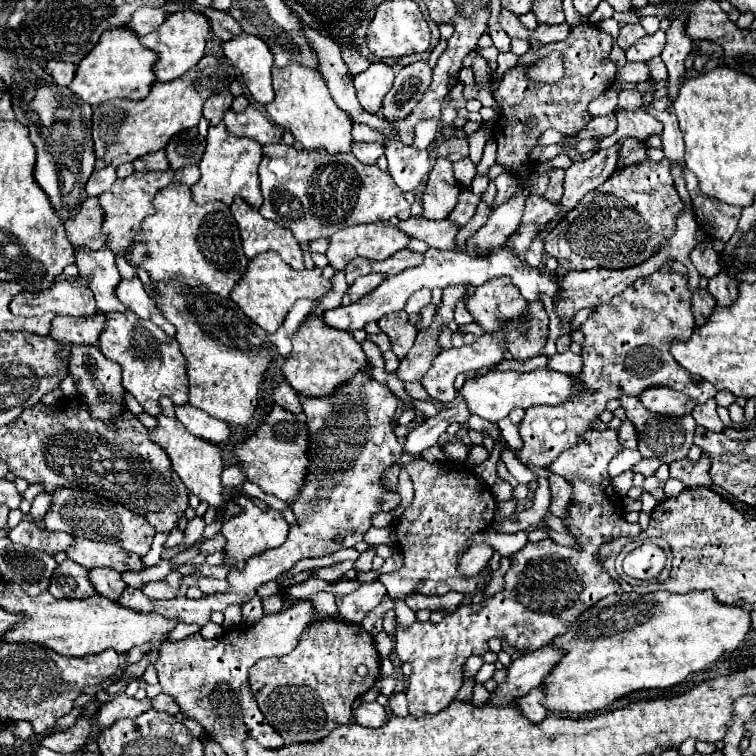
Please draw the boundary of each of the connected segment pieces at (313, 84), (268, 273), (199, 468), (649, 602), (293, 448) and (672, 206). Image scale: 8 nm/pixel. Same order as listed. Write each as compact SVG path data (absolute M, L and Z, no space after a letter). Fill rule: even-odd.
M288 64L286 68L274 66L272 80L274 80L276 98L266 106L266 110L278 126L288 130L294 136L294 140L304 146L304 150L320 148L326 150L328 154L350 152L352 116L348 116L348 112L342 112L336 106L320 72L300 64Z
M264 252L260 256L256 256L254 260L250 260L246 274L242 276L242 280L236 284L236 288L230 292L230 298L242 308L242 312L254 320L260 328L264 328L266 332L276 332L280 328L280 324L286 320L288 310L302 298L308 300L318 300L322 298L328 290L332 288L330 280L326 280L322 276L322 270L316 266L312 270L294 270L288 264L284 264L284 260L276 254L276 252Z
M160 398L160 404L162 404L162 414L158 416L158 428L156 430L150 430L150 436L156 444L160 444L170 460L172 460L172 468L174 472L180 476L180 480L186 484L186 488L198 496L200 502L206 502L208 506L214 506L216 512L228 520L232 516L236 516L242 508L236 504L236 496L246 496L240 488L232 488L230 496L224 498L224 486L220 482L220 476L226 468L226 462L224 462L224 456L222 456L222 448L220 446L214 446L206 440L200 440L198 436L192 436L182 424L180 420L176 420L176 414L174 414L174 404L170 398Z
M708 590L672 594L672 592L620 592L606 596L596 602L588 612L584 612L566 634L556 636L556 644L566 650L566 656L556 664L556 668L546 676L544 686L548 698L544 706L548 712L556 714L590 714L606 710L616 698L626 696L642 688L670 688L686 680L692 672L698 672L714 664L722 654L740 648L752 630L750 612L742 606L726 606L716 600Z
M274 406L254 436L236 446L234 454L244 466L246 478L258 484L266 494L272 494L284 502L294 502L300 498L310 464L310 436L306 422L300 422L292 412Z
M666 158L662 162L646 160L626 166L584 196L584 200L546 234L546 252L558 260L562 272L636 266L648 260L658 250L660 240L674 232L674 218L680 208L682 202Z

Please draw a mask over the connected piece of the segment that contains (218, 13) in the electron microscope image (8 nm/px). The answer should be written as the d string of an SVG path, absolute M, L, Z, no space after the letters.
M202 10L206 14L206 18L210 20L212 32L220 38L220 40L232 40L234 36L242 34L240 24L232 18L232 14L228 10Z

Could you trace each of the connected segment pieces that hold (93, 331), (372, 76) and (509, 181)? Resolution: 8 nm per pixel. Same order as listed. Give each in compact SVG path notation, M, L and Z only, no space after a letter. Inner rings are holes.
M96 312L86 318L56 316L52 320L50 336L62 344L92 344L98 346L98 336L104 330L104 314Z
M374 62L362 74L358 74L354 80L354 88L364 110L376 114L382 106L384 96L392 88L392 82L394 82L392 66L384 62Z
M502 173L493 179L494 184L496 185L498 192L495 197L496 204L492 209L496 209L501 204L504 204L509 200L511 195L514 195L519 186L519 180L515 176L512 176L510 173Z

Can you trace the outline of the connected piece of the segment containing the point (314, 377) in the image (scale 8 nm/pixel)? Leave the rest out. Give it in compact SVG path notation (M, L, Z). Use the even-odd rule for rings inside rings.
M320 316L308 318L292 336L292 342L294 342L294 350L284 362L284 376L288 384L302 396L310 396L310 398L332 396L358 372L364 372L368 378L372 378L370 372L372 364L364 354L362 346L354 340L354 336L350 332L328 328Z

